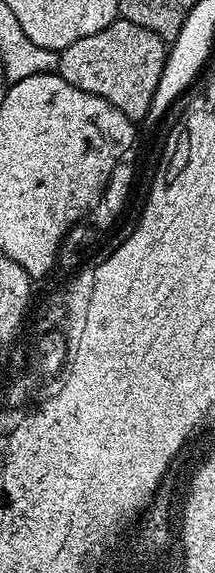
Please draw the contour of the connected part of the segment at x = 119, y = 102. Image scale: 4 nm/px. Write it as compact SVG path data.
M117 17L101 33L89 33L81 41L73 41L65 50L58 52L59 69L57 74L69 85L85 93L93 93L109 105L121 109L125 117L139 125L144 122L157 92L157 85L165 69L168 44L157 33L133 25L133 21Z

